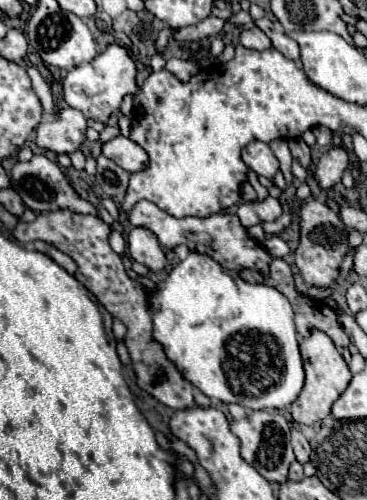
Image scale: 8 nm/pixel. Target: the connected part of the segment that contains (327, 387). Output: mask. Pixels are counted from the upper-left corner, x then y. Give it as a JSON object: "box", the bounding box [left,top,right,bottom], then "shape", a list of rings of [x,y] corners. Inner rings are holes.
{"box":[291,330,351,426],"shape":[[[313,330],[313,334],[309,338],[301,338],[299,346],[301,346],[303,368],[305,368],[307,376],[305,376],[305,386],[303,386],[297,402],[293,402],[293,406],[291,406],[291,416],[293,416],[293,422],[297,422],[297,424],[315,426],[331,414],[333,402],[345,392],[345,388],[351,382],[351,372],[349,372],[343,356],[339,354],[339,350],[333,346],[333,340],[327,334]]]}

